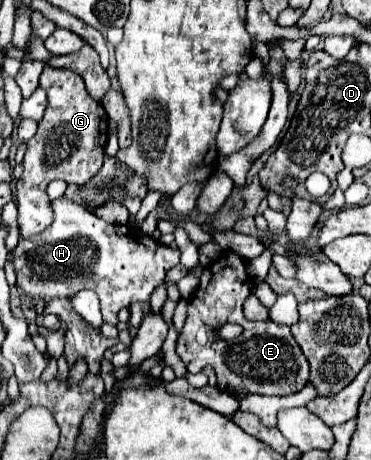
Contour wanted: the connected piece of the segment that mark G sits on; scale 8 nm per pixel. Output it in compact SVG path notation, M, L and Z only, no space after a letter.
M44 67L40 87L48 93L48 107L36 135L28 141L28 151L22 163L24 173L16 183L20 237L34 237L52 225L52 205L46 195L48 183L64 179L74 185L86 185L104 163L104 145L108 139L108 117L104 107L88 95L78 73Z

